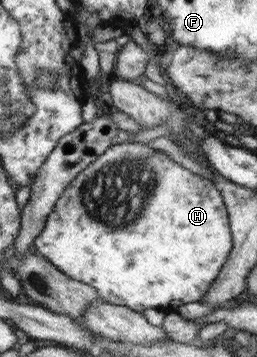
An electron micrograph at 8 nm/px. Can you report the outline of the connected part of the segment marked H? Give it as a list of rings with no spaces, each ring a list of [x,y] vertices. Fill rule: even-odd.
[[[124,143],[112,145],[102,156],[99,156],[95,162],[92,162],[76,176],[76,180],[68,185],[64,190],[62,198],[56,204],[56,210],[53,210],[47,218],[47,224],[44,231],[36,238],[35,246],[38,253],[45,256],[54,266],[65,271],[68,276],[76,280],[95,286],[100,293],[100,297],[108,303],[119,306],[128,306],[137,312],[142,310],[159,309],[166,314],[176,312],[176,308],[183,304],[198,302],[204,299],[204,294],[215,284],[224,265],[227,264],[228,257],[232,252],[232,232],[230,232],[230,214],[227,204],[223,200],[223,195],[215,182],[210,182],[186,170],[178,162],[174,162],[165,152],[160,152],[157,148],[152,148],[149,143]]]

